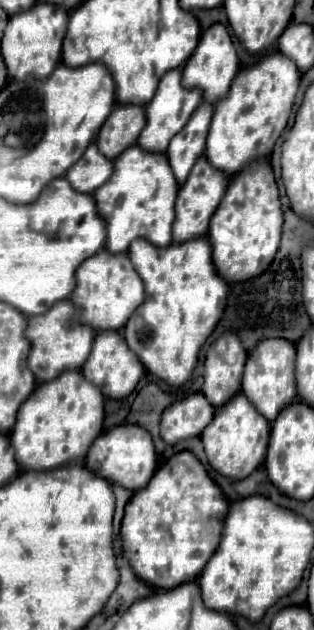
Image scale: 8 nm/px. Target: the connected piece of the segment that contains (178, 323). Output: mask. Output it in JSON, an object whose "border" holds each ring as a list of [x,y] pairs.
{"border":[[[138,238],[130,244],[128,256],[144,282],[146,302],[124,328],[126,344],[152,376],[170,386],[182,386],[192,376],[200,348],[224,314],[228,284],[216,274],[210,244],[204,238],[170,244],[168,248],[158,248]]]}

